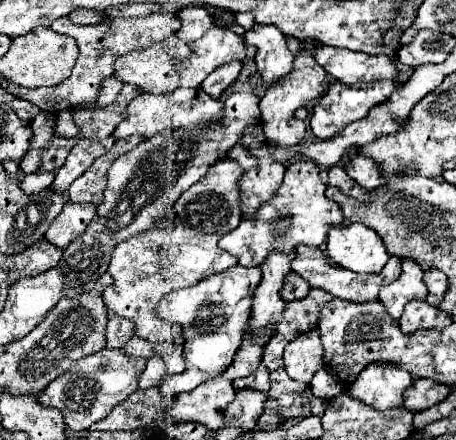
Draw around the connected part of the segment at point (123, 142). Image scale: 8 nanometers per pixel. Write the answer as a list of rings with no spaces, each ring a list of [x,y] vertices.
[[[125,137],[125,139],[117,139],[115,145],[103,153],[101,157],[97,157],[93,161],[93,165],[79,177],[73,181],[71,189],[69,189],[69,201],[71,203],[91,203],[91,205],[101,205],[103,203],[103,191],[105,191],[105,183],[107,183],[107,171],[111,167],[111,163],[121,157],[123,153],[131,151],[137,143],[141,143],[143,137]]]

